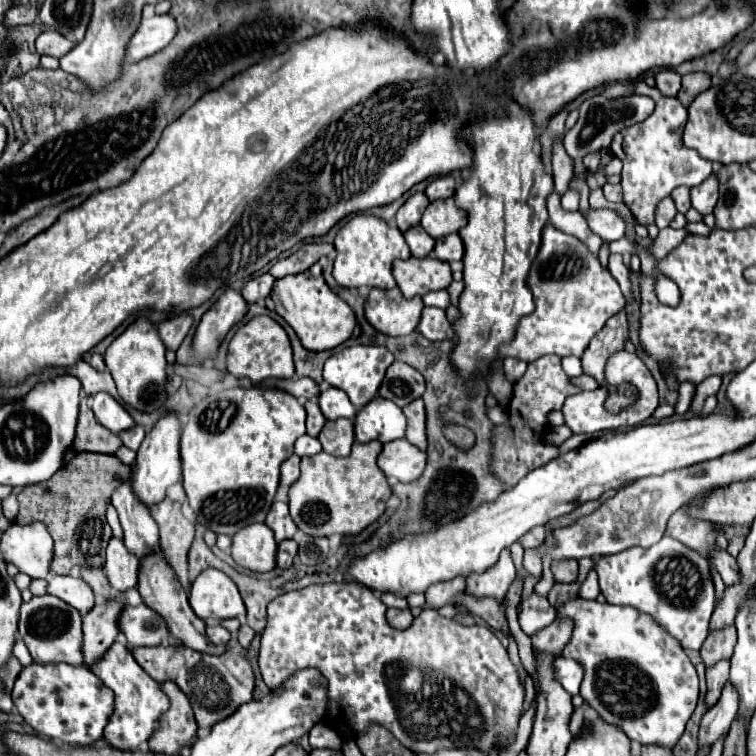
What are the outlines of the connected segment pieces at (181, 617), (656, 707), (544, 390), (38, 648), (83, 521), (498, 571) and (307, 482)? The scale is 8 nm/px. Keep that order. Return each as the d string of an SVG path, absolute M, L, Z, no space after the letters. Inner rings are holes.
M153 554L151 558L145 558L141 562L141 568L139 568L139 584L137 584L137 590L143 598L143 602L153 608L157 614L161 614L161 618L165 618L165 624L169 628L169 632L179 638L185 646L193 648L193 650L199 650L199 652L205 652L205 654L221 654L225 646L213 646L209 644L207 636L205 636L205 622L201 622L201 618L197 618L187 602L187 592L181 588L181 584L177 582L173 570L165 564L163 556L161 554Z
M577 596L557 608L557 618L573 620L573 634L563 650L563 656L573 658L583 666L583 700L595 708L607 724L621 728L629 740L637 740L643 746L655 744L673 748L681 738L699 698L697 672L681 644L669 636L663 626L657 626L649 614L639 614L639 610L633 610L633 606L599 604L597 600L585 600Z
M541 356L531 362L525 376L515 382L513 398L509 402L509 418L511 430L495 428L495 444L493 444L493 474L505 482L507 486L515 486L529 470L543 466L549 458L557 456L557 448L543 442L543 432L547 424L547 414L551 410L561 410L563 402L571 394L579 394L581 388L571 384L571 378L561 368L561 356Z
M45 594L45 596L33 596L29 602L21 606L21 620L19 620L19 634L25 640L25 646L29 648L31 656L39 664L57 664L65 662L71 666L81 666L81 616L79 612L65 604L63 600Z
M81 452L73 454L69 464L57 472L51 480L25 486L19 500L19 524L31 524L41 520L47 524L55 540L55 556L51 562L51 572L55 574L73 574L81 566L103 568L105 566L105 548L111 540L111 526L105 520L105 510L111 504L111 494L125 482L131 474L131 468L125 466L117 456L111 454L91 454Z
M503 550L501 558L495 566L485 570L483 574L471 574L467 580L465 594L473 598L493 598L497 602L505 600L505 594L515 580L515 566L511 560L509 550Z
M373 440L367 444L355 442L353 450L347 458L335 458L327 452L319 452L315 456L303 456L301 458L301 476L289 488L289 508L293 514L293 522L297 522L297 528L309 536L331 536L331 534L345 536L345 534L357 534L363 528L367 528L371 522L375 522L385 512L385 502L391 496L387 478L377 466L377 456L379 456L381 448L383 448L383 444Z

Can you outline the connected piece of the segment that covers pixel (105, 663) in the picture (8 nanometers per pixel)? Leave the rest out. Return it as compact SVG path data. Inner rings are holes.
M115 642L91 670L103 680L107 688L115 692L115 710L109 718L109 724L105 726L105 740L113 748L121 750L137 750L143 742L149 742L149 738L155 734L155 728L159 726L159 718L169 708L169 698L161 690L161 684L137 664L131 650L121 642Z

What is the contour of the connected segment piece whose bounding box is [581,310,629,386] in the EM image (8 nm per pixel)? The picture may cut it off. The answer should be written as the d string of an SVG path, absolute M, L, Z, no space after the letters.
M625 310L617 312L607 320L603 330L591 340L589 348L583 354L583 372L593 376L599 384L605 384L605 362L611 358L617 350L625 350L625 344L629 342L629 324Z

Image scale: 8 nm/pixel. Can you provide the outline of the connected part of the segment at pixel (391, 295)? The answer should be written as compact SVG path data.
M375 288L369 292L369 298L365 302L365 318L375 330L387 336L411 334L419 324L421 310L423 302L419 296L407 300L397 288Z

